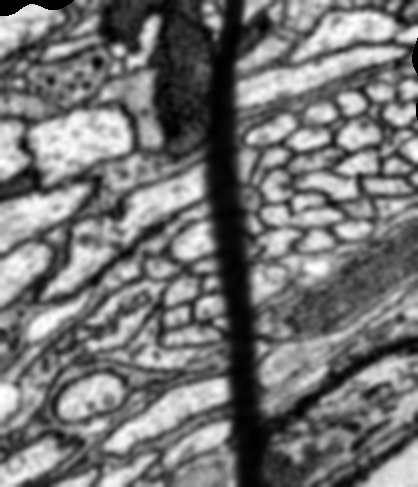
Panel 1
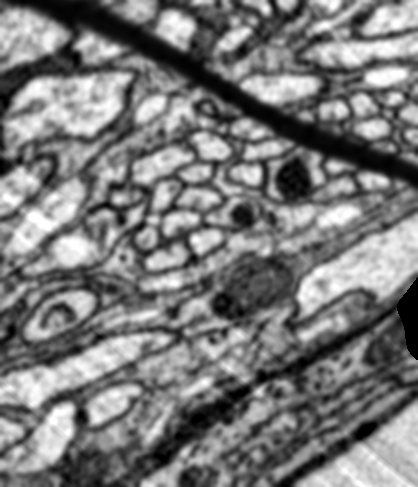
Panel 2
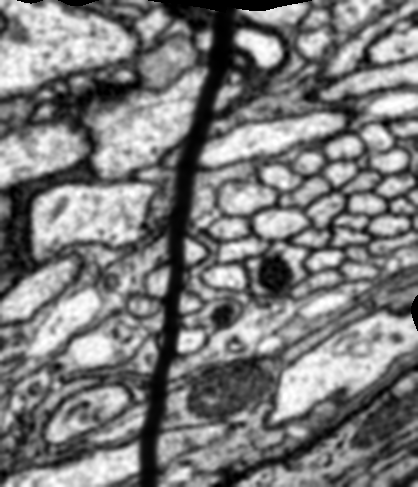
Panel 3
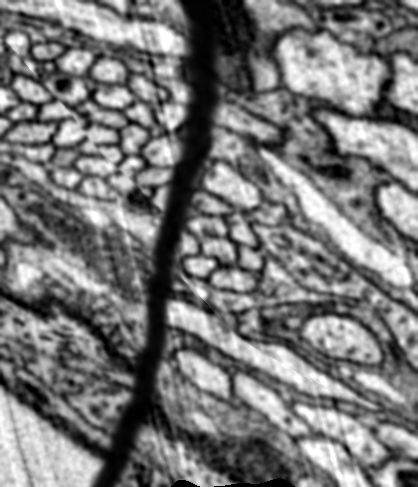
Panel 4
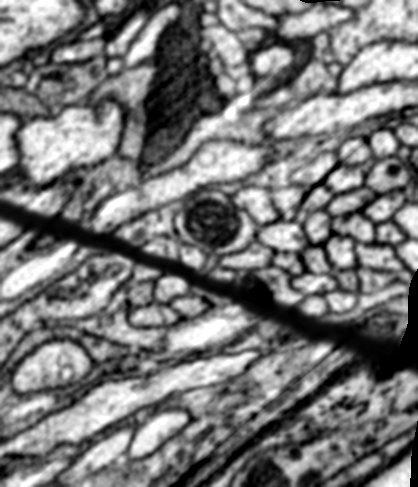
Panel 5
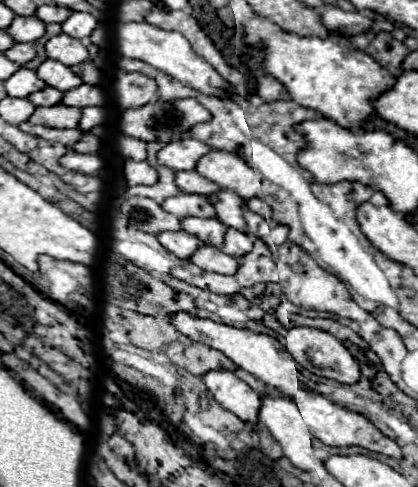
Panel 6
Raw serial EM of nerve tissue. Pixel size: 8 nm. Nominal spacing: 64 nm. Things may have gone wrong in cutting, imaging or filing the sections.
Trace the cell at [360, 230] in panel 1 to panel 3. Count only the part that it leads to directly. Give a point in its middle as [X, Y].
[352, 271]

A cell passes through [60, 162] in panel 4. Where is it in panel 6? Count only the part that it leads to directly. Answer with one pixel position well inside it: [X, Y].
[89, 143]

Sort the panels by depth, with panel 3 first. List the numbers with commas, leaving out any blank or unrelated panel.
3, 2, 6, 4, 5, 1

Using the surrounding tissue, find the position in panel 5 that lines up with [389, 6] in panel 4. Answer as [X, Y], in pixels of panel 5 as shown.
[31, 64]

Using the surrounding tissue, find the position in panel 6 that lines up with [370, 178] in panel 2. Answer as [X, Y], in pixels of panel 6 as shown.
[79, 160]

